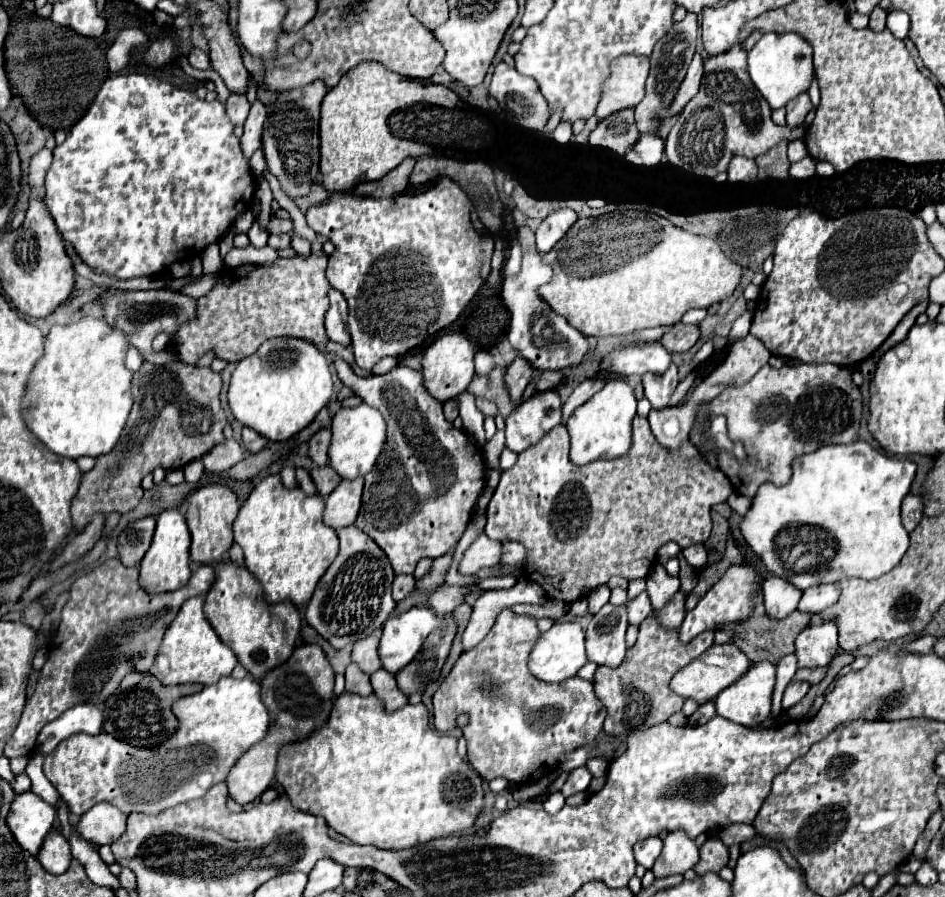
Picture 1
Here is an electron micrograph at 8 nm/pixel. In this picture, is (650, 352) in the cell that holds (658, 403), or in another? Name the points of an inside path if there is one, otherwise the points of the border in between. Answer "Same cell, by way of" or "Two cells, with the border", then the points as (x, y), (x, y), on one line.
Two cells, with the border (640, 378), (643, 375), (646, 375), (648, 372), (655, 375), (662, 375), (663, 373), (667, 372), (667, 369), (670, 367), (670, 364), (672, 362)

